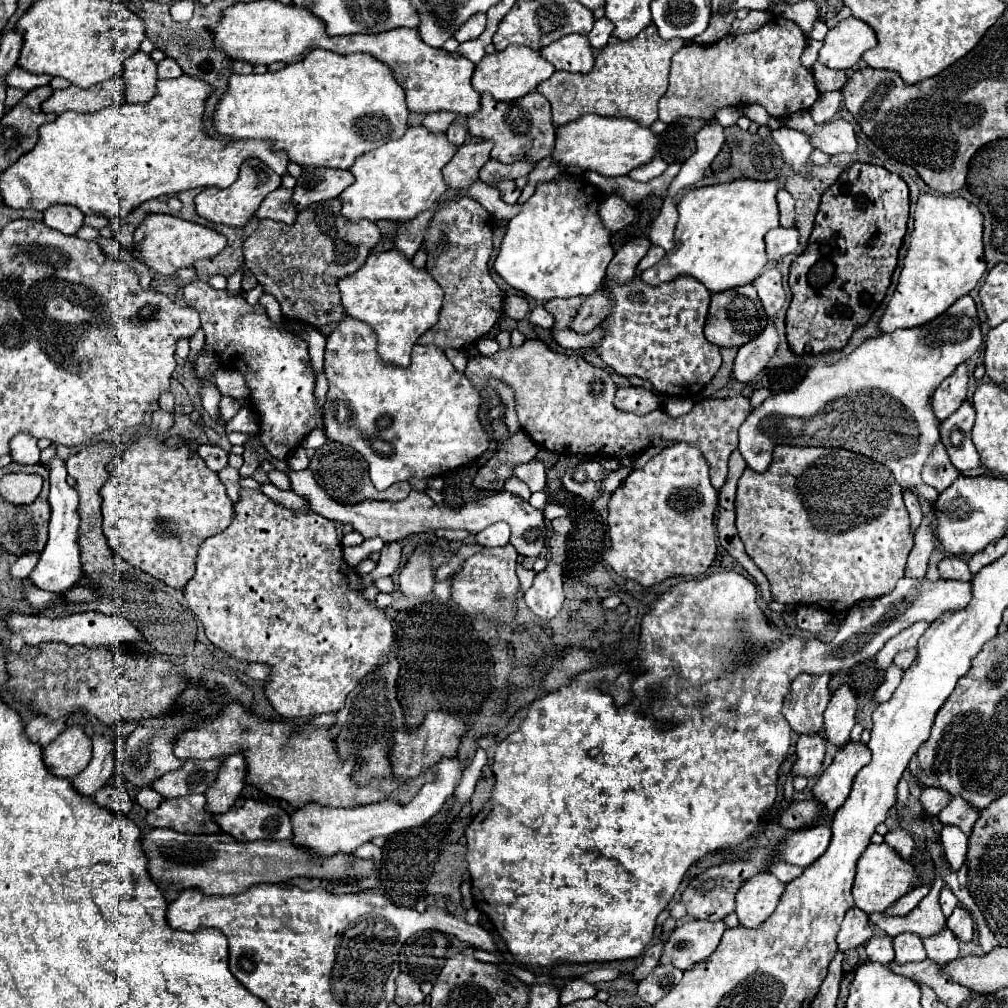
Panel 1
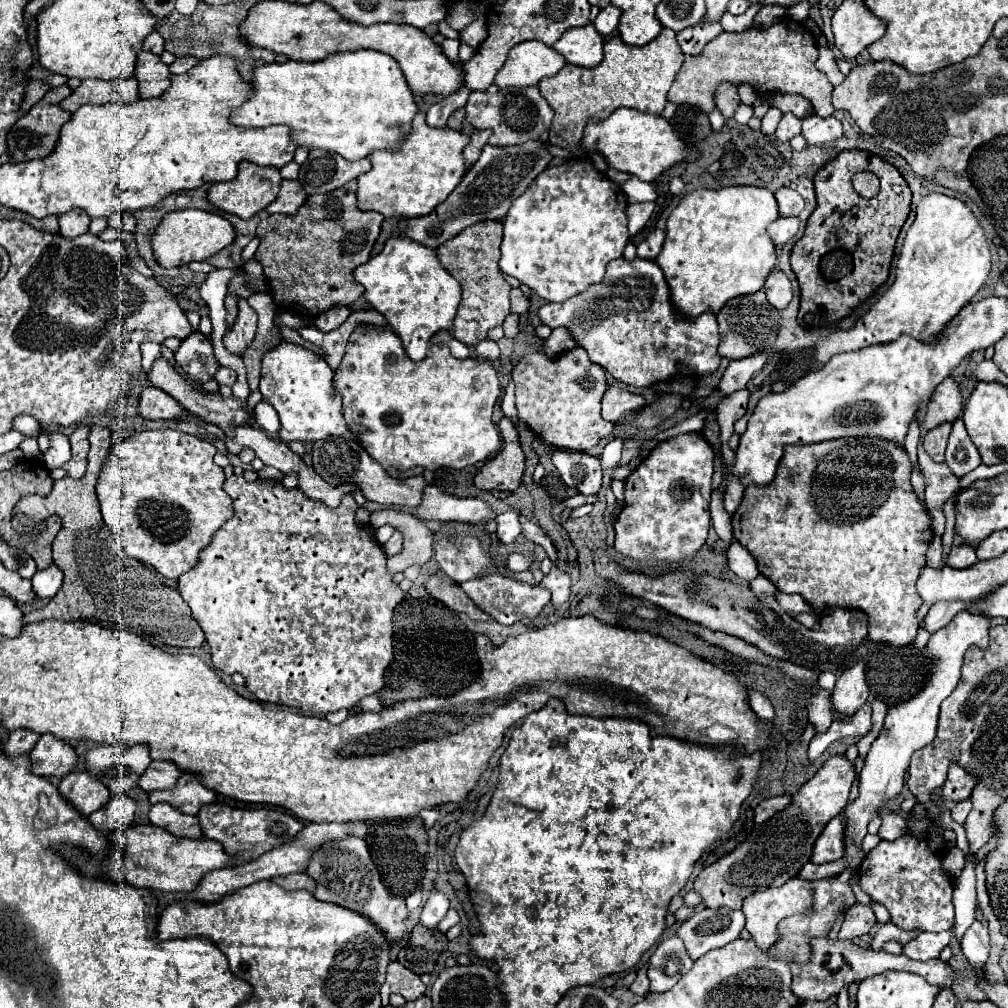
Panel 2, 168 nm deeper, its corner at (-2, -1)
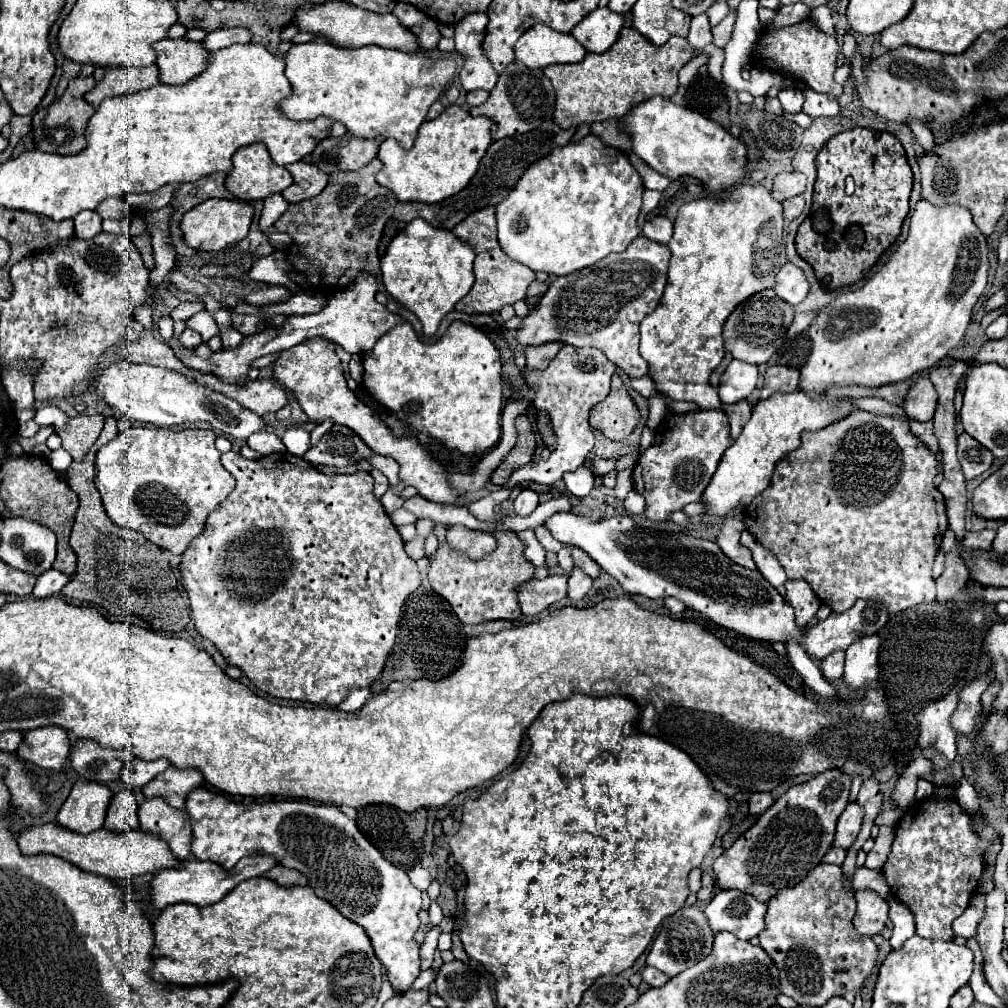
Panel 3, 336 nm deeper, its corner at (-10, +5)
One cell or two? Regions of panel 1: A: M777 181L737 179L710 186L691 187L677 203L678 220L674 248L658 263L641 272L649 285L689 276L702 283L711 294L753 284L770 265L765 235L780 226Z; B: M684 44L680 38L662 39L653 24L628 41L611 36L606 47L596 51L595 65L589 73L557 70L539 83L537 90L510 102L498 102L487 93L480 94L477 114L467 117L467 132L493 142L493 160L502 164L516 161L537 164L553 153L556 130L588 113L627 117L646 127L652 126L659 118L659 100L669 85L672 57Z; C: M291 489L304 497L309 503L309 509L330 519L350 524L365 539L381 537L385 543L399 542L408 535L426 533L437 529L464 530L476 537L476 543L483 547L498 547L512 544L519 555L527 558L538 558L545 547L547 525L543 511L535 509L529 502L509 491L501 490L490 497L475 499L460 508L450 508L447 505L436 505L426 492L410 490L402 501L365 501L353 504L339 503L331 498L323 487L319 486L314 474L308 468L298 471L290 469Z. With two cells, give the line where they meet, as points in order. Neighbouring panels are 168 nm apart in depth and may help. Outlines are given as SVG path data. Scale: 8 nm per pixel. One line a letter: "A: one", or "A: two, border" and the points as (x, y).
A: one
B: two, border (536, 90), (550, 105), (551, 125), (555, 130)
C: two, border (475, 535), (485, 526), (501, 520), (509, 527), (510, 542)

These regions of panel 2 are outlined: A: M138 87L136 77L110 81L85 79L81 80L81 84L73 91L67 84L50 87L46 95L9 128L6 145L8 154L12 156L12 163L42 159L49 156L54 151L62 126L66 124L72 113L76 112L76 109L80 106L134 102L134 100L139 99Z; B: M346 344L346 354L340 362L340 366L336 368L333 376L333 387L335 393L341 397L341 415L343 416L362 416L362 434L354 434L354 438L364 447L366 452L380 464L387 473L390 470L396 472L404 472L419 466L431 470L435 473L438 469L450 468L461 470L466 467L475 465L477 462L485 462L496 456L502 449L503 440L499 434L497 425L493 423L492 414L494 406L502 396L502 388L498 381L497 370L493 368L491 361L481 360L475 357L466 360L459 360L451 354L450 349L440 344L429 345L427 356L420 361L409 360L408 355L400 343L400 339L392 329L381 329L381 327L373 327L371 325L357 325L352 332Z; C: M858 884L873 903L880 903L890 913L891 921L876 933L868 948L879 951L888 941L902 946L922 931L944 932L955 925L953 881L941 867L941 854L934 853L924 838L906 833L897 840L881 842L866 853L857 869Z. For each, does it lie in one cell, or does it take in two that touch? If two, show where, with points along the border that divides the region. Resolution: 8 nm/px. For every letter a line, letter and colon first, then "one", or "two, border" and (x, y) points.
A: two, border (72, 92), (58, 104), (71, 114)
B: one
C: two, border (890, 921), (905, 930), (918, 928), (921, 931)

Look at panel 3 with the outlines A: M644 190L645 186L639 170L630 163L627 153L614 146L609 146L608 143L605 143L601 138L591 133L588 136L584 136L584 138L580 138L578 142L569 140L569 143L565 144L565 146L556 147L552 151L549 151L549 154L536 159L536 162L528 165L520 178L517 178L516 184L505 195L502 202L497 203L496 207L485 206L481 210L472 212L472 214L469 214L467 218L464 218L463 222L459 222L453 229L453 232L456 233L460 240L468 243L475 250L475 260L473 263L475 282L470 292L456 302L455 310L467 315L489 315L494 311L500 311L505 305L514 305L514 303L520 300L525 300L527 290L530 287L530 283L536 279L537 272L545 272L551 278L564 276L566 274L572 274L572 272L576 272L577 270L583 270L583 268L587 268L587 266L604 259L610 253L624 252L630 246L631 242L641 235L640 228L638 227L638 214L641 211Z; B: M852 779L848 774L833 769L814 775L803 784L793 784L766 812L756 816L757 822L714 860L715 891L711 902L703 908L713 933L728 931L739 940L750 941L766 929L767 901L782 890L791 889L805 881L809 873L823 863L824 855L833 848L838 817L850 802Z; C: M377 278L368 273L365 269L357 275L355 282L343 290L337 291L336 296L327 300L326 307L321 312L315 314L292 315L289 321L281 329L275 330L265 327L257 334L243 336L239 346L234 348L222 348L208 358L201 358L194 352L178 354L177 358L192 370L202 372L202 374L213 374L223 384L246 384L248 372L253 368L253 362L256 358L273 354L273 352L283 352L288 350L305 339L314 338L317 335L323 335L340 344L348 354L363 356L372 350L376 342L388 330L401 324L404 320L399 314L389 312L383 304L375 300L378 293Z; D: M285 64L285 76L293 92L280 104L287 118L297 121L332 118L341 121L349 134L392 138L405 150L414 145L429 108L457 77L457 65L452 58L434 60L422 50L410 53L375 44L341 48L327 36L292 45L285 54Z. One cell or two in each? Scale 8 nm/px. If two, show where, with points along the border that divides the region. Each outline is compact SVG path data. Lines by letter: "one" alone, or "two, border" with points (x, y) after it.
A: two, border (495, 207), (496, 237), (499, 246), (508, 255), (536, 272)
B: two, border (715, 890), (717, 888), (740, 889), (766, 903)
C: one
D: one

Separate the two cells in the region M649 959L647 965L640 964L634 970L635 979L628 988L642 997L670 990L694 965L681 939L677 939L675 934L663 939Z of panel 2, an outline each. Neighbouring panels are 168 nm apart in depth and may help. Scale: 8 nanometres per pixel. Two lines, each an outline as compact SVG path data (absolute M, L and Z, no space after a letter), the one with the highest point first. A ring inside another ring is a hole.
M675 934L666 940L663 939L649 959L647 964L649 993L670 990L694 965L681 939L677 939Z
M640 964L634 970L635 979L632 981L632 985L628 989L634 994L642 997L646 997L649 994L650 980L647 976L647 965Z

